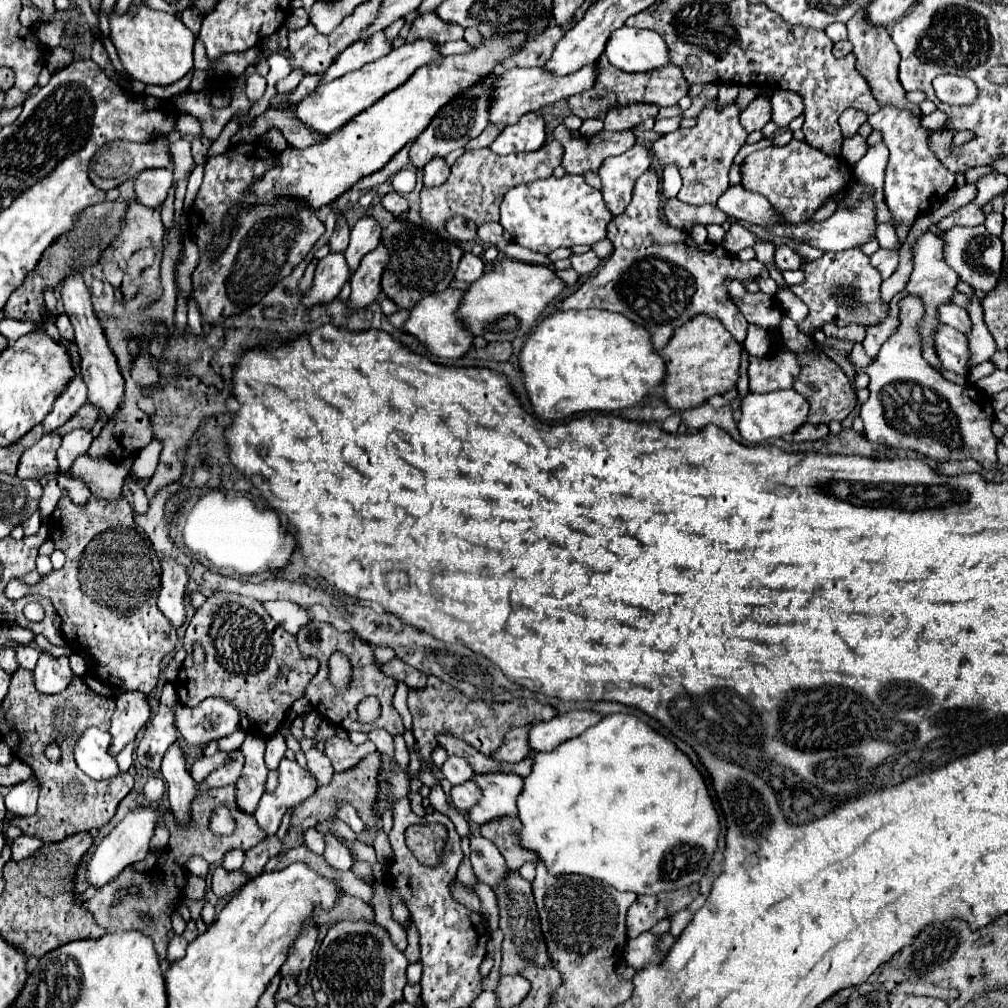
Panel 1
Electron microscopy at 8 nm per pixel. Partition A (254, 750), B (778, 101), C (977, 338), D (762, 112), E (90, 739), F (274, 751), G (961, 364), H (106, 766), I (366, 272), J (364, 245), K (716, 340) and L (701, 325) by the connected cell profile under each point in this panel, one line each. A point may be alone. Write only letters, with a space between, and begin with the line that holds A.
A
B
C
D
E H
F
G
I
J
K L

